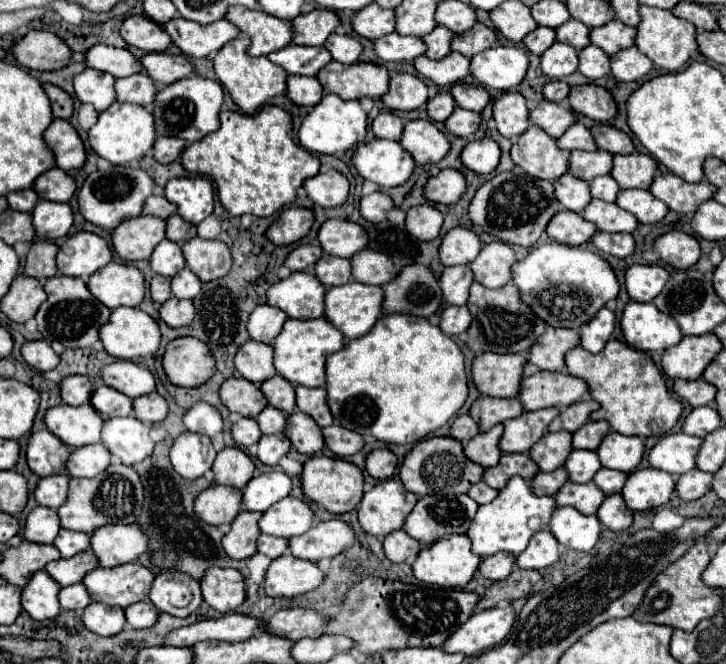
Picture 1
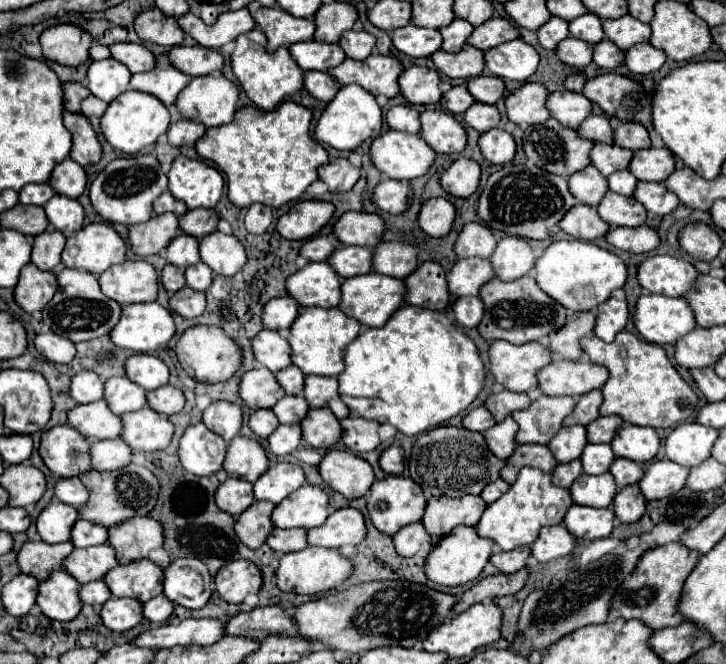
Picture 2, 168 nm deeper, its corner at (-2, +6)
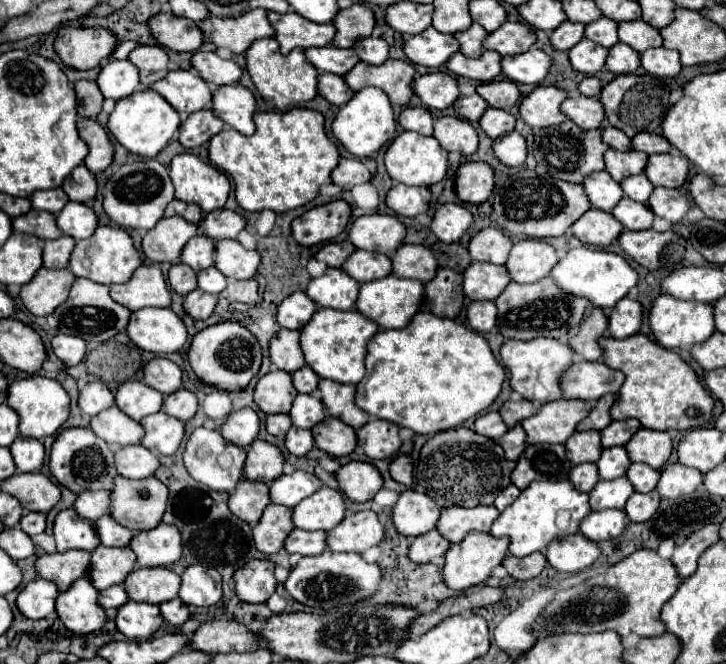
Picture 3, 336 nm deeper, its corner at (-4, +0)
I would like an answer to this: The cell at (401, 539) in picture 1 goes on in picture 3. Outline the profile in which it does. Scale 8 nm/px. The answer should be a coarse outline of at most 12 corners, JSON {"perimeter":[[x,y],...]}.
{"perimeter":[[437,529],[413,537],[409,557],[429,563],[445,555],[451,543]]}

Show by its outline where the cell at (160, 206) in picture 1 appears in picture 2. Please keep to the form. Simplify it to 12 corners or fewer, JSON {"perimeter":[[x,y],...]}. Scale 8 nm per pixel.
{"perimeter":[[169,191],[155,201],[157,215],[187,211],[183,201],[175,199]]}

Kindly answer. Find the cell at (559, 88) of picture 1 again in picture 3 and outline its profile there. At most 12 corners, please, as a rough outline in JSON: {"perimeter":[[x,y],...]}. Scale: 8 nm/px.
{"perimeter":[[585,77],[579,91],[587,97],[599,97],[603,85],[597,77]]}

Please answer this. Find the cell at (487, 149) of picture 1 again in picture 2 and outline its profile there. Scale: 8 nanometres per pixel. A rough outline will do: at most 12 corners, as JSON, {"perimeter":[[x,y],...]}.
{"perimeter":[[503,129],[479,137],[489,163],[509,163],[515,141]]}

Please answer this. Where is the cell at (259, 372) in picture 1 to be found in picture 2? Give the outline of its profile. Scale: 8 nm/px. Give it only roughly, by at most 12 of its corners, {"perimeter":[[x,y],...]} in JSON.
{"perimeter":[[263,329],[253,337],[255,359],[269,371],[291,365],[289,345]]}

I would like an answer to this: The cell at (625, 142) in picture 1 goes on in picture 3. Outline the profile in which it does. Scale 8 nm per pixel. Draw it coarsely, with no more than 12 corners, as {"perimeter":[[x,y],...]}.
{"perimeter":[[637,133],[633,147],[647,155],[669,153],[671,143],[663,135]]}

